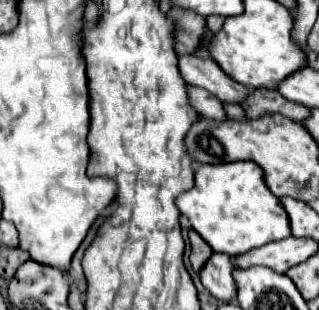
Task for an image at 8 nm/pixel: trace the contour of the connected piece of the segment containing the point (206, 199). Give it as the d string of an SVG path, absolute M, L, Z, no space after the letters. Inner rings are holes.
M235 161L235 163L219 163L219 165L199 165L195 171L195 185L187 191L187 197L177 197L180 213L187 215L193 229L209 243L213 251L227 253L229 257L243 255L255 247L265 243L285 239L291 235L289 217L281 201L267 189L263 179L263 169L253 161Z

